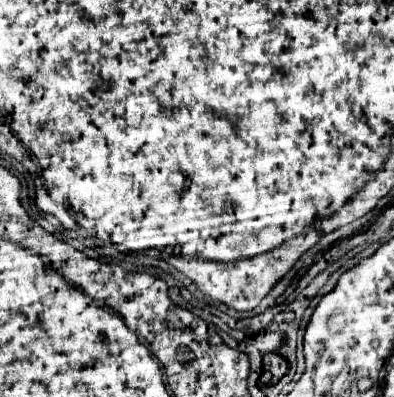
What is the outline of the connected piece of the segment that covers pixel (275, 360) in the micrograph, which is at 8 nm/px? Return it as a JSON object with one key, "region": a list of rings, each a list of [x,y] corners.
{"region":[[[265,354],[263,356],[263,368],[269,370],[275,380],[281,380],[281,376],[287,372],[287,360],[279,354]]]}

